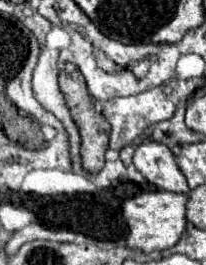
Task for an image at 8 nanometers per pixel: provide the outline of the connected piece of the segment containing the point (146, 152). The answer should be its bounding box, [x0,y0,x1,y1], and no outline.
[133,141,189,195]

